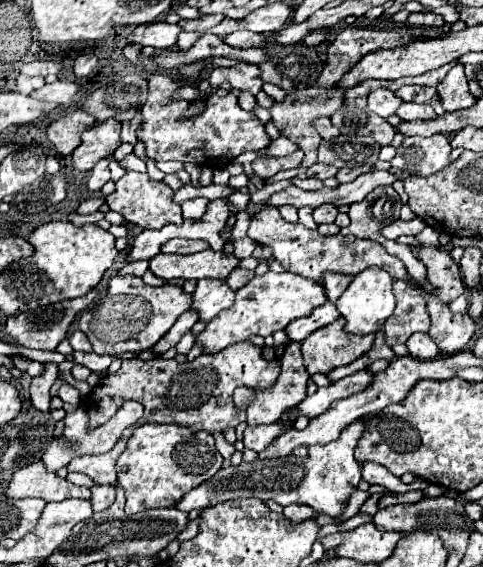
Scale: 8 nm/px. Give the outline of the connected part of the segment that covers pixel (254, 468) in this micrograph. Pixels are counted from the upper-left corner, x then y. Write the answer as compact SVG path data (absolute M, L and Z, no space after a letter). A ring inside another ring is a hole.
M364 417L356 421L354 425L348 425L340 437L332 443L326 445L312 445L308 457L278 457L278 459L256 459L252 463L242 461L238 467L230 465L220 469L210 481L204 481L182 501L178 501L180 511L194 511L194 509L206 509L210 505L218 505L230 499L238 497L258 497L260 501L276 501L280 505L290 505L290 503L300 503L300 505L310 505L316 513L326 513L332 517L338 517L344 513L348 507L350 495L356 491L360 483L360 463L354 459L354 447L364 433L364 421L370 417Z

